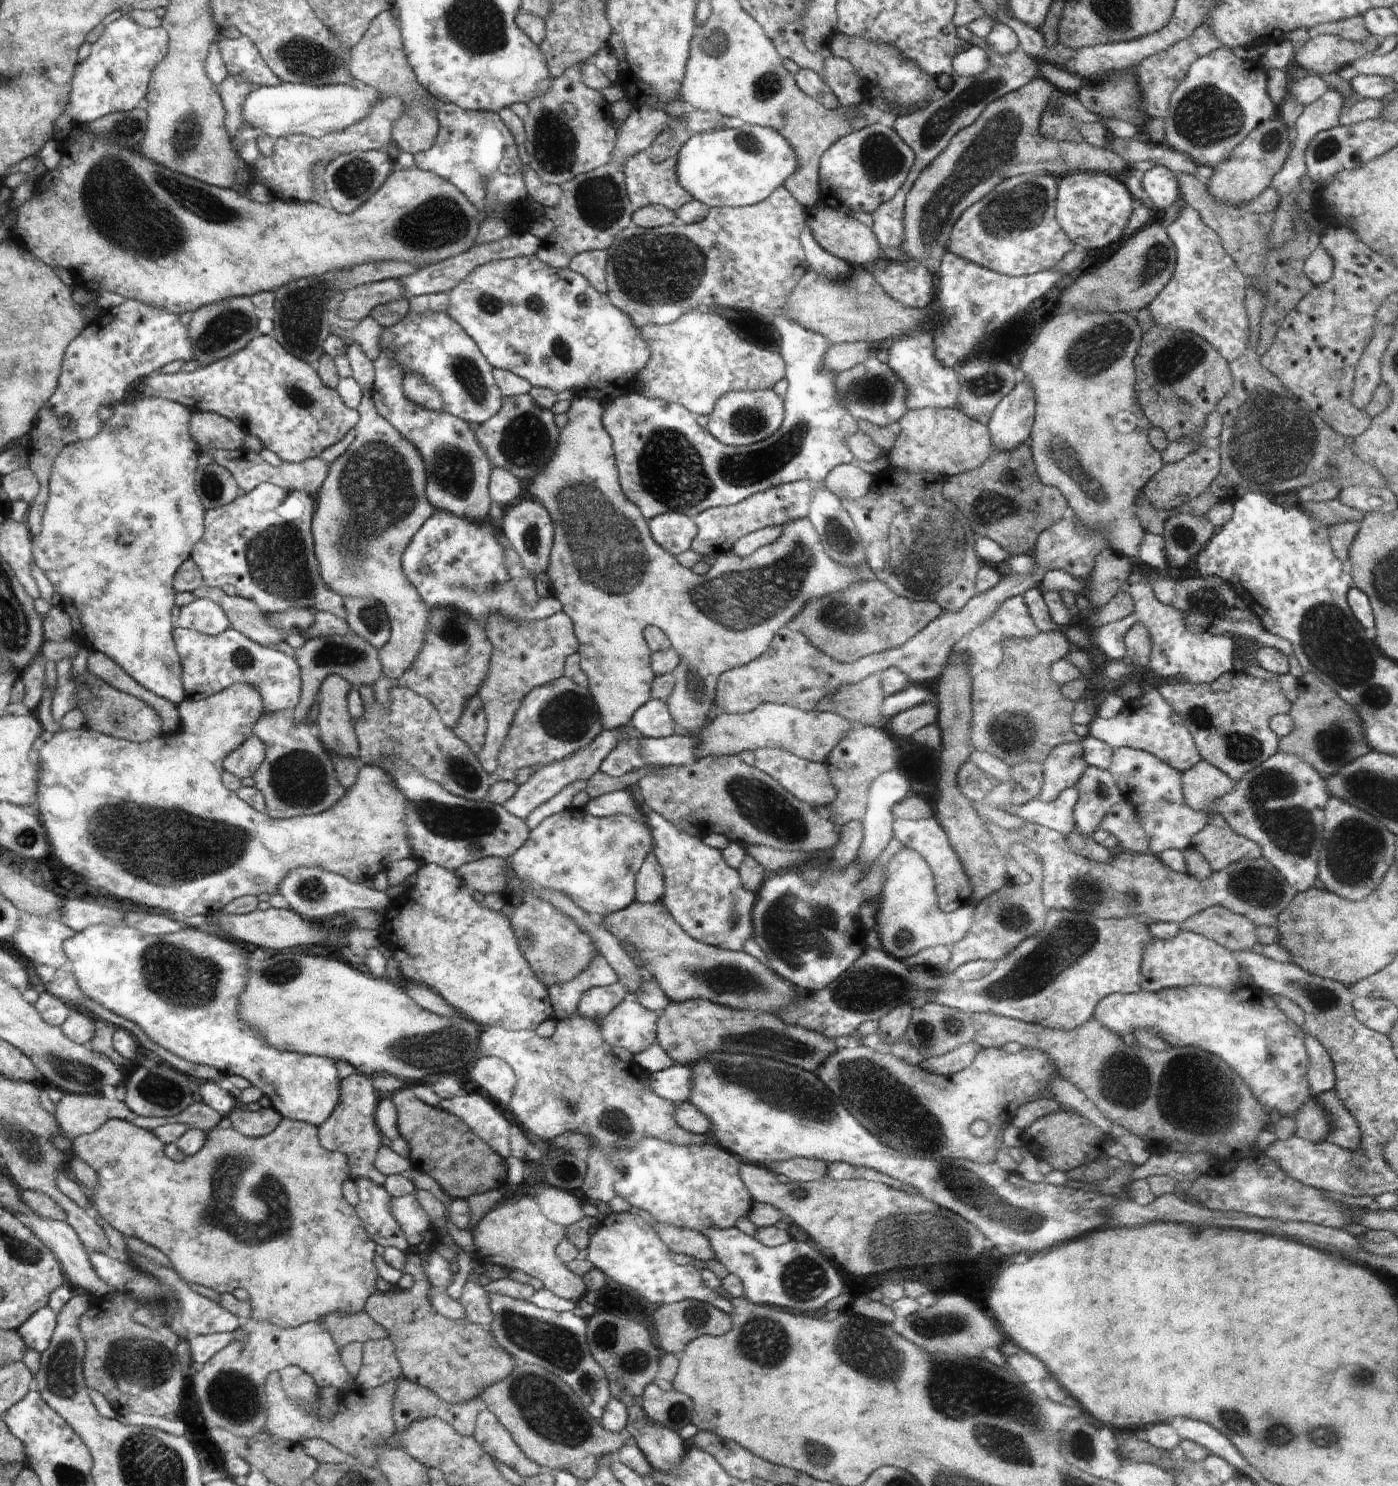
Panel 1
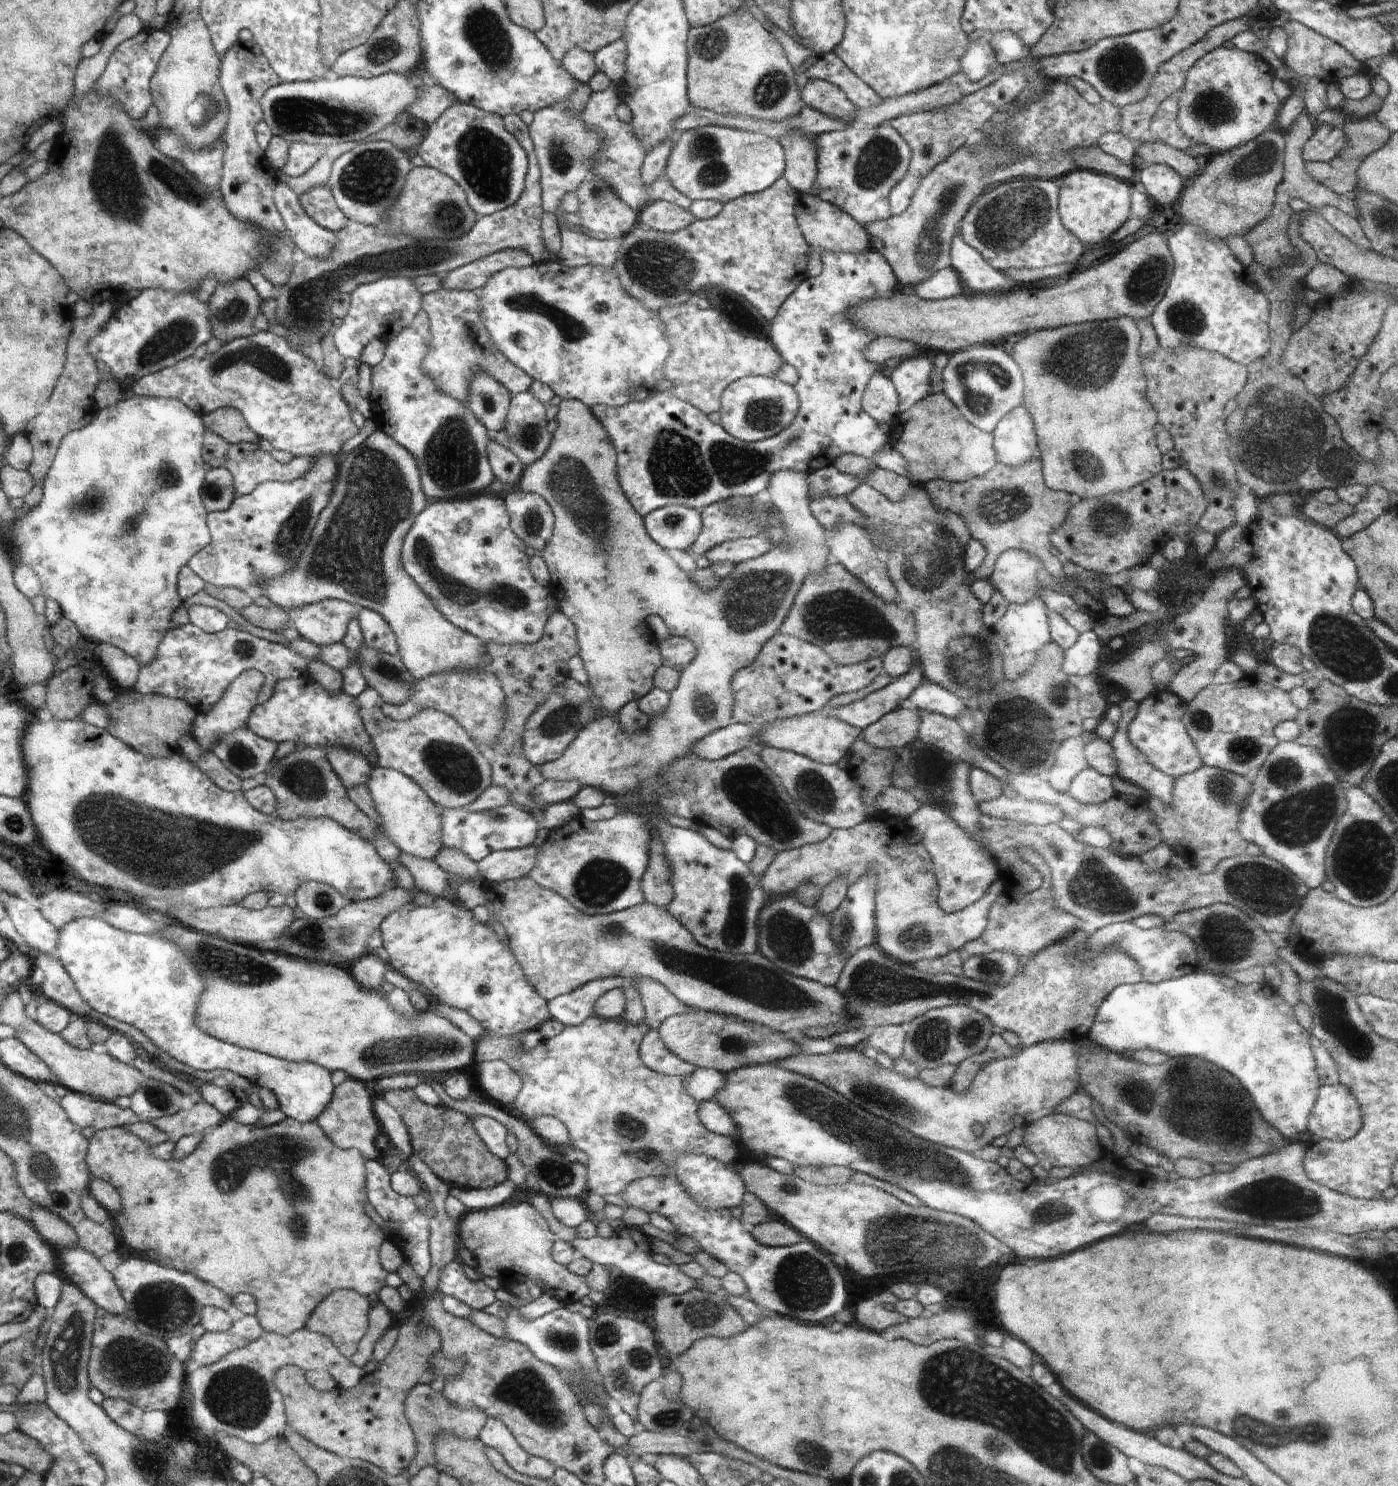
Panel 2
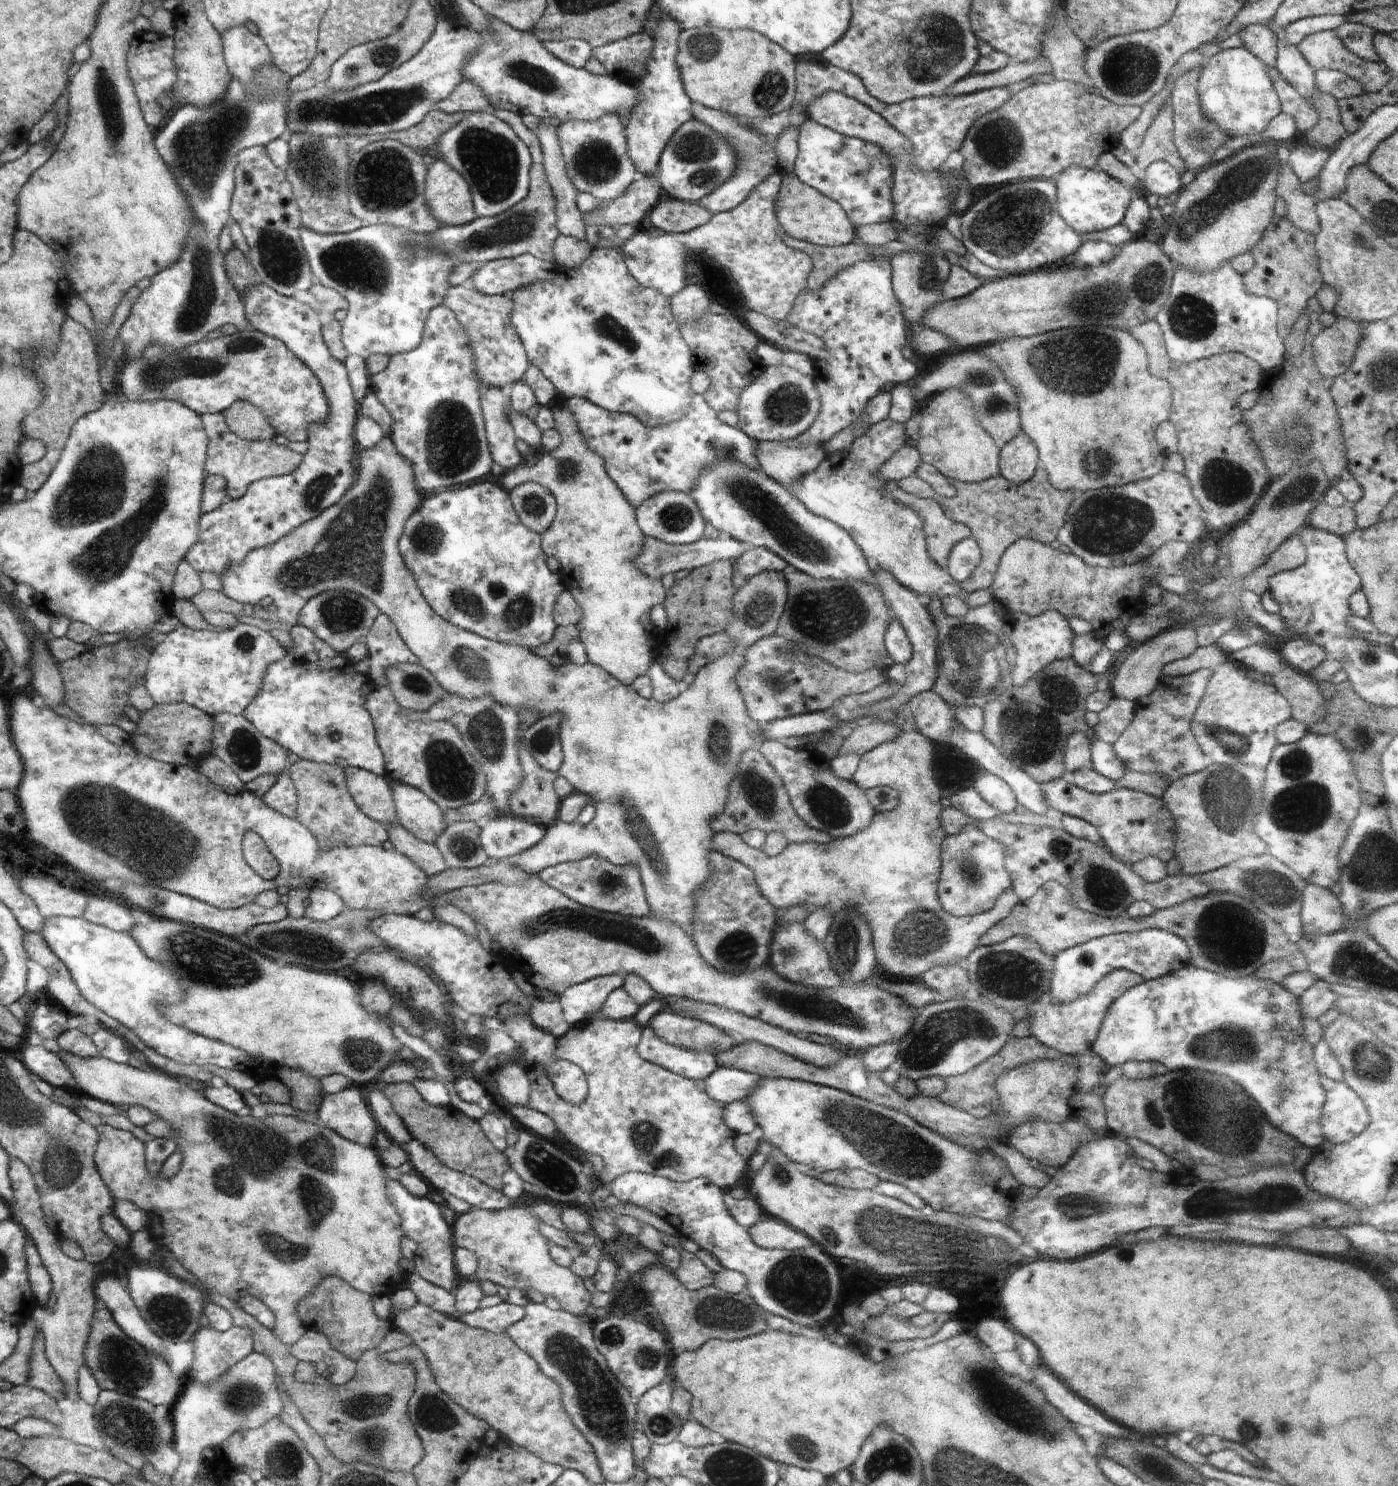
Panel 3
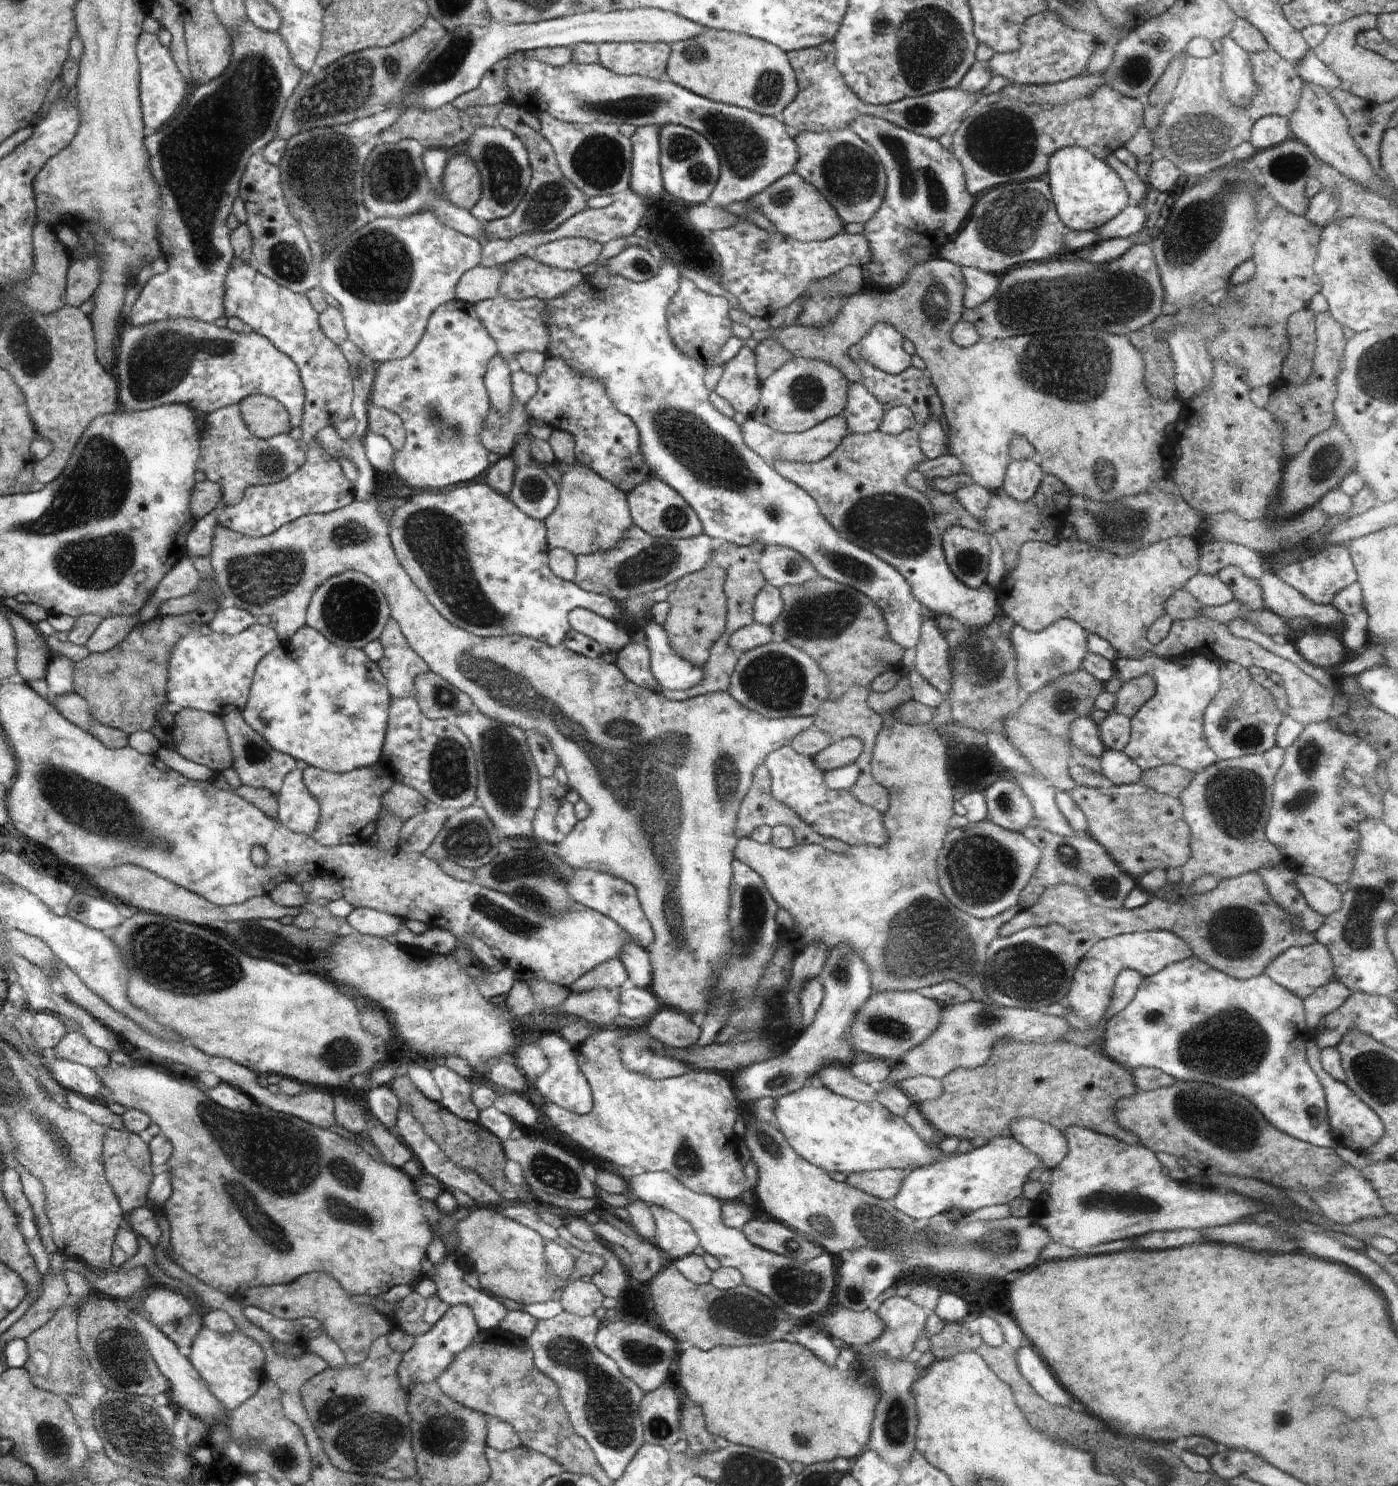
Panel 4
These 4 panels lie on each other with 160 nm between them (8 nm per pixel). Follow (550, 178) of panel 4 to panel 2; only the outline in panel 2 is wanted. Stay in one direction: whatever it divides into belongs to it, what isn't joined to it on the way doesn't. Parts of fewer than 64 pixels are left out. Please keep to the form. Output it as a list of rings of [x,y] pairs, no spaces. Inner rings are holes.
[[[506,114],[503,115],[502,122],[508,132],[510,132],[520,146],[524,149],[526,156],[529,158],[529,167],[525,176],[525,189],[522,196],[514,205],[507,209],[502,209],[498,213],[491,215],[481,215],[478,220],[472,225],[472,228],[464,234],[463,237],[455,239],[434,239],[433,241],[426,241],[424,239],[415,239],[409,234],[406,234],[400,229],[381,229],[372,225],[363,225],[356,221],[348,222],[348,226],[343,227],[336,234],[335,252],[330,259],[313,259],[306,256],[302,251],[297,250],[297,261],[291,270],[291,275],[285,285],[278,288],[275,298],[277,300],[277,315],[281,318],[280,325],[274,325],[269,328],[270,332],[275,335],[284,336],[290,342],[291,346],[300,345],[305,350],[314,342],[321,342],[322,337],[328,333],[330,328],[330,320],[322,322],[328,314],[320,314],[320,306],[322,302],[328,302],[328,292],[339,295],[342,293],[352,292],[353,288],[360,283],[369,283],[382,277],[395,277],[396,275],[414,278],[420,275],[447,273],[462,265],[470,264],[482,260],[488,255],[497,253],[498,251],[508,249],[520,249],[532,255],[535,262],[553,261],[558,258],[556,253],[549,252],[544,247],[542,241],[542,228],[540,227],[542,213],[542,197],[541,197],[541,170],[539,162],[536,158],[535,146],[533,145],[532,137],[529,133],[529,126],[526,125],[520,115]]]

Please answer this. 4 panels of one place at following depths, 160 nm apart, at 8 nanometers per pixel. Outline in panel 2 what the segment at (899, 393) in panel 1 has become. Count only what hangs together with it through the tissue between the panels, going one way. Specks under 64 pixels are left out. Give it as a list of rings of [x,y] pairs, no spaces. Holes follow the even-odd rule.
[[[876,373],[861,400],[863,409],[877,423],[890,424],[899,413],[898,395],[887,373]]]

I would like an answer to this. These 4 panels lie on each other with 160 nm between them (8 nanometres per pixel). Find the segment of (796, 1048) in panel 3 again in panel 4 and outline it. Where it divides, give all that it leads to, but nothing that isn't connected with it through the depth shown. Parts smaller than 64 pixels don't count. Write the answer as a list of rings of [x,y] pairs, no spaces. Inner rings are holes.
[[[832,1065],[817,1074],[817,1083],[837,1095],[863,1103],[877,1101],[875,1086],[861,1083],[851,1073],[850,1066]]]

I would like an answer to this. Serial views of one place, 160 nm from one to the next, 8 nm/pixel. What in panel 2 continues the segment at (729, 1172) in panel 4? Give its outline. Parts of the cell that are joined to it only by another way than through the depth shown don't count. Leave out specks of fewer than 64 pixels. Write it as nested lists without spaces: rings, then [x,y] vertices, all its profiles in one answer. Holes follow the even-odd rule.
[[[592,1015],[578,1026],[565,1026],[564,1030],[518,1058],[512,1058],[519,1036],[501,1037],[487,1034],[477,1041],[476,1060],[488,1061],[494,1058],[507,1062],[523,1080],[522,1088],[512,1104],[511,1110],[530,1122],[540,1115],[560,1118],[568,1130],[572,1130],[572,1146],[588,1155],[587,1190],[600,1196],[621,1194],[636,1179],[649,1176],[670,1175],[675,1162],[683,1155],[704,1155],[731,1166],[738,1156],[736,1142],[729,1136],[719,1135],[705,1127],[700,1120],[700,1101],[685,1089],[687,1082],[674,1075],[663,1075],[644,1064],[639,1045],[649,1031],[646,1025],[627,1025],[617,1019],[603,1019]]]

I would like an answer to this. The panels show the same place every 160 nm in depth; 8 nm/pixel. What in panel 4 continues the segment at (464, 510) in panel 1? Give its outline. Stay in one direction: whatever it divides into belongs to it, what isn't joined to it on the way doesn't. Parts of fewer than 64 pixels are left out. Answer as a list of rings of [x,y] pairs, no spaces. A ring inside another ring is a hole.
[[[455,299],[435,310],[434,316],[427,322],[422,340],[407,357],[379,364],[369,402],[375,407],[395,412],[403,419],[406,442],[394,453],[394,470],[398,480],[413,491],[440,491],[446,486],[472,482],[486,472],[486,449],[479,434],[490,412],[487,366],[498,352],[497,342],[476,314],[475,306]]]

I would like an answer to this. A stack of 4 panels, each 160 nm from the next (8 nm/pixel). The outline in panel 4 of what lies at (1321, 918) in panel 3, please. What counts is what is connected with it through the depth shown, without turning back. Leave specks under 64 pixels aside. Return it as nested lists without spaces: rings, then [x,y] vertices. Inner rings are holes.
[[[1298,874],[1296,876],[1296,886],[1302,892],[1302,896],[1306,898],[1306,902],[1310,904],[1310,908],[1318,914],[1328,916],[1342,906],[1342,894],[1338,892],[1336,886],[1332,886],[1324,878]]]

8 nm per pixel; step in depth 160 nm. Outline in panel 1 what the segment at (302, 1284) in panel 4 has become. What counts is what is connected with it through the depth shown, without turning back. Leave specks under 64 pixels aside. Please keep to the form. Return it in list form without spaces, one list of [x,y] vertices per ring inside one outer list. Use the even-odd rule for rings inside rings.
[[[365,1310],[355,1313],[328,1313],[318,1320],[334,1336],[340,1349],[348,1343],[365,1343],[387,1336],[384,1327],[377,1325]]]

